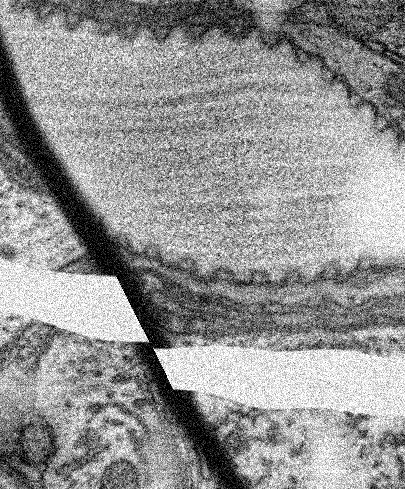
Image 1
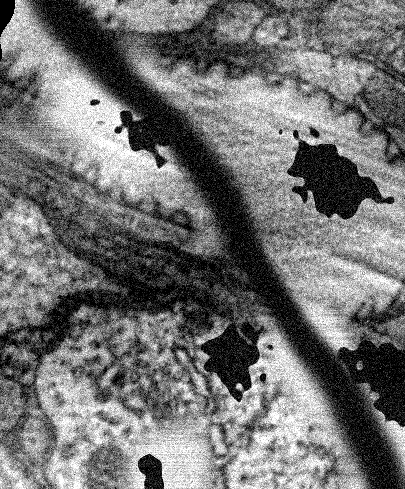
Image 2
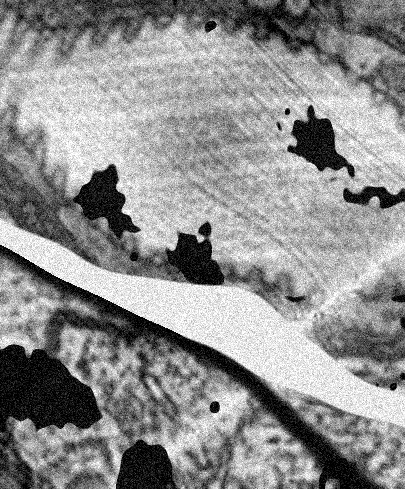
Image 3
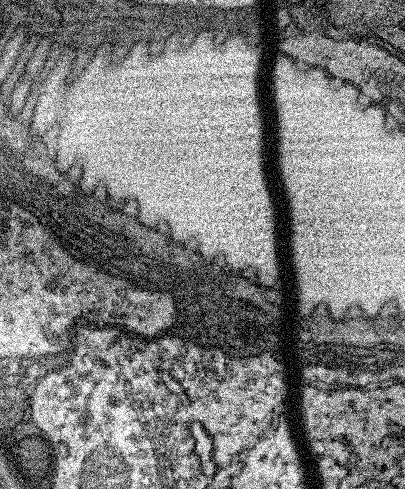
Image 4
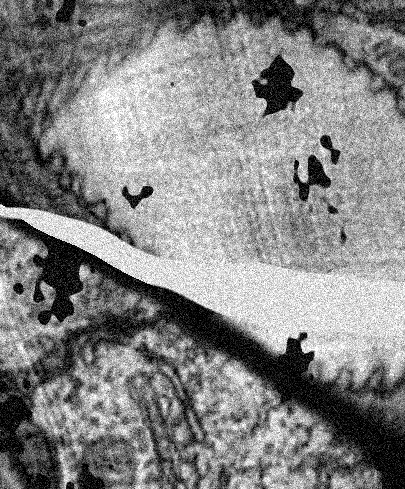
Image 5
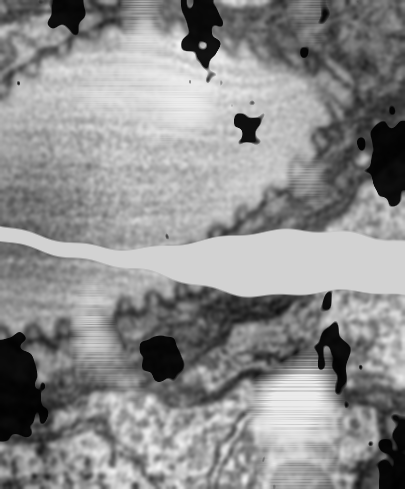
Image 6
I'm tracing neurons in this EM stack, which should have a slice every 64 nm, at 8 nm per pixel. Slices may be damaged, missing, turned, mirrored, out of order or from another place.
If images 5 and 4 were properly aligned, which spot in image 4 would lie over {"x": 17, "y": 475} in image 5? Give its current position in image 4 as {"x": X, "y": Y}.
{"x": 18, "y": 480}

